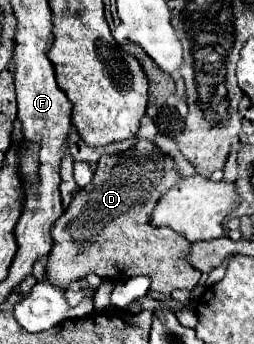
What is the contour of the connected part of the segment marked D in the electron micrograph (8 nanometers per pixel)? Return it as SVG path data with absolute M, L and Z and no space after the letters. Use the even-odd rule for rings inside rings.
M139 140L135 146L125 150L123 154L103 154L97 162L97 170L93 176L93 182L85 186L69 204L69 208L63 212L63 216L53 224L51 236L53 236L53 248L47 260L47 280L57 288L67 288L71 282L85 278L89 272L95 272L101 278L131 278L145 274L151 278L151 290L161 294L171 294L173 290L193 290L201 278L201 272L197 272L187 260L187 248L189 242L177 234L175 230L169 230L167 226L153 226L149 224L149 218L153 214L155 202L165 194L165 190L173 188L181 180L181 174L173 162L171 156L161 152L153 142Z

